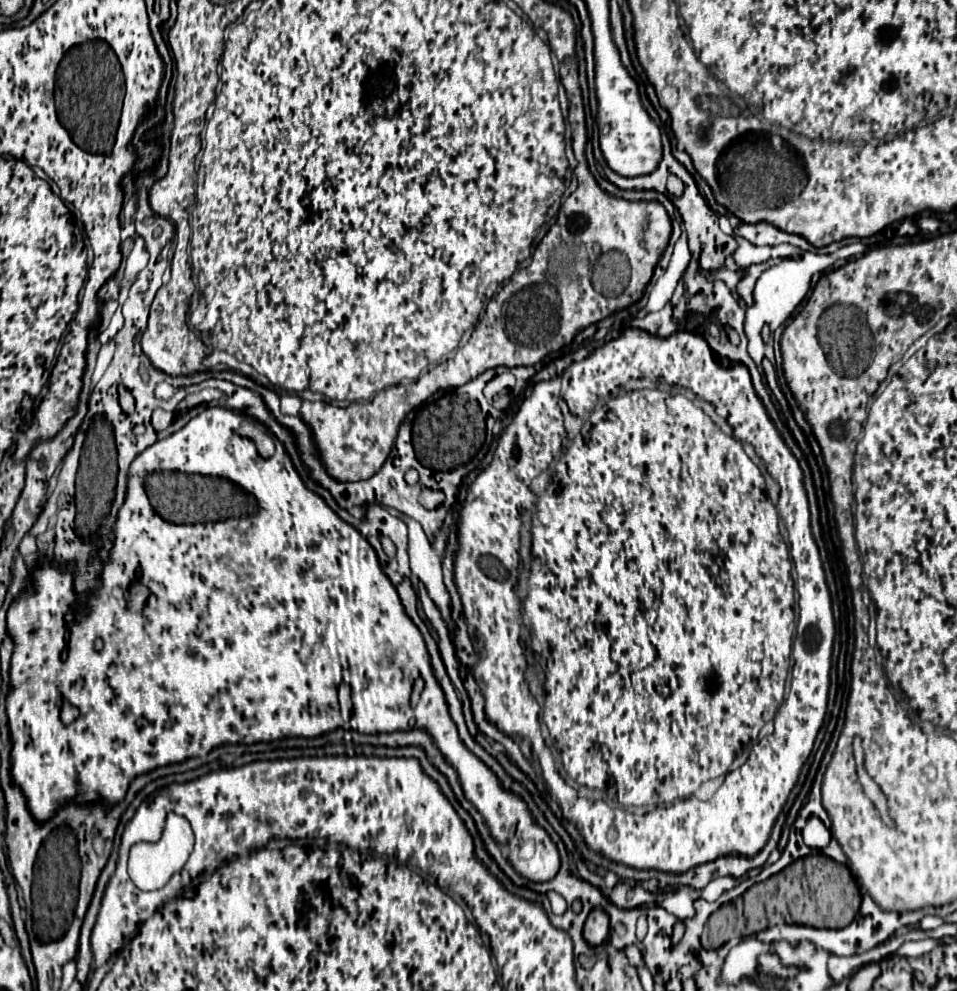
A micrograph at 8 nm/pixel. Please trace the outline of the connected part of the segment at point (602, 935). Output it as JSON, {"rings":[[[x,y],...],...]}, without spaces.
{"rings":[[[594,909],[584,925],[584,939],[590,947],[598,947],[608,937],[608,915],[602,909]]]}

